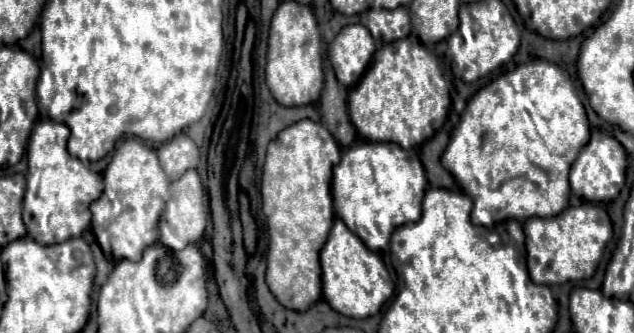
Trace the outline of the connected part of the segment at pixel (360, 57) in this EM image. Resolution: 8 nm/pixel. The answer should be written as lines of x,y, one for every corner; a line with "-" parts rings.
363,24
345,26
329,48
329,60
337,74
337,80
351,88
361,80
371,56
375,52
373,38

